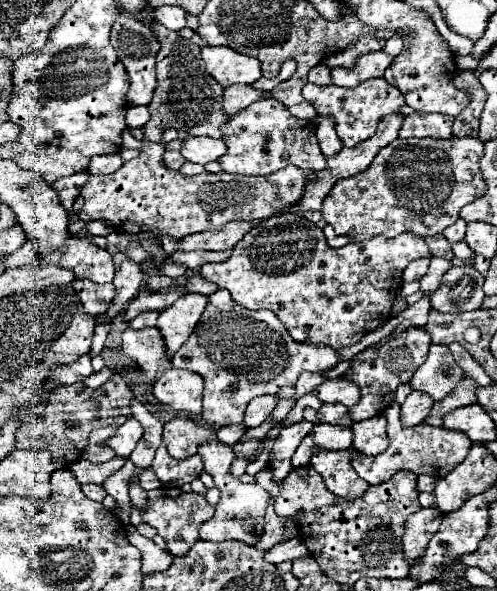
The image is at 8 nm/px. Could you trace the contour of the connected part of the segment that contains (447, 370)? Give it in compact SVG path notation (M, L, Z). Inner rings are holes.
M431 346L427 360L415 370L409 386L417 392L433 396L433 400L443 400L457 384L465 378L463 370L453 360L447 346Z

